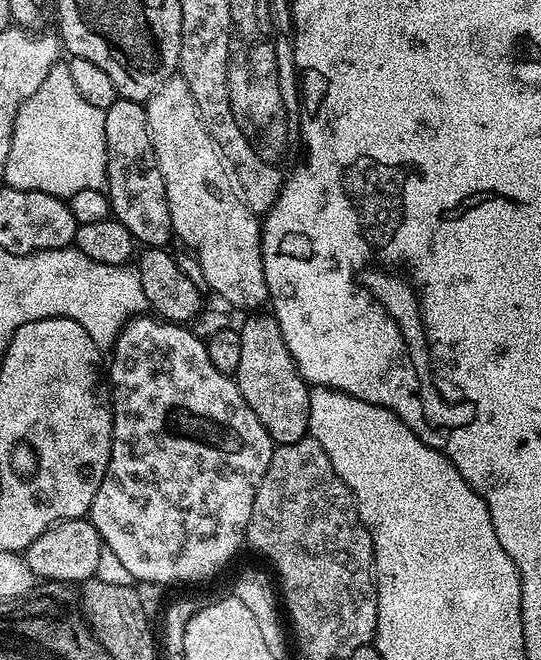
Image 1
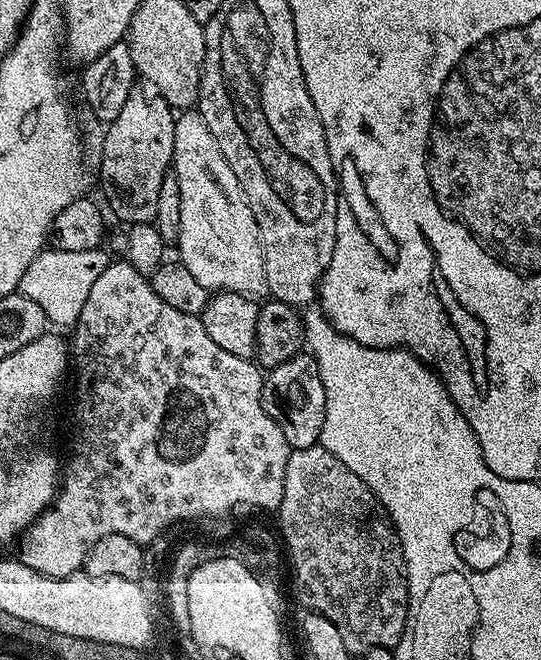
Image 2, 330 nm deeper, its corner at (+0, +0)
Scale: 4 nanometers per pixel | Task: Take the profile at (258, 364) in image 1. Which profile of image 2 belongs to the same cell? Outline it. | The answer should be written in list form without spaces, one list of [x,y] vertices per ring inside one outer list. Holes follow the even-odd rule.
[[[297,354],[286,362],[267,369],[264,376],[264,409],[278,421],[278,430],[286,438],[289,449],[308,448],[317,443],[326,418],[326,390],[311,354]]]

